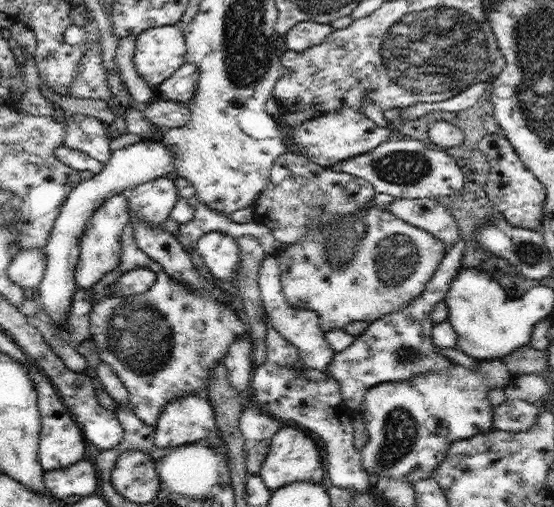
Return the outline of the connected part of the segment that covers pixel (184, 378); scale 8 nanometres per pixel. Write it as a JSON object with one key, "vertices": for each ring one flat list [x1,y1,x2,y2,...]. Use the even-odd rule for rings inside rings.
{"vertices":[[131,224,126,226,124,238,121,240,119,266,114,271,107,272,107,275,95,284,92,289,92,302,94,309,89,316,89,328,99,359,109,364,111,370,124,383,129,393,127,406,140,420,143,420,144,424,150,426,157,425,163,408,171,400,187,393,205,393,207,384,213,376,213,368,217,366,215,362,222,362,230,345,238,336,248,335,238,315,226,308,218,298,195,294,187,284,174,280,157,261,147,256,147,253,136,244],[137,268,149,268,155,272,156,280,151,289,139,295,114,296,110,292,111,286,119,282,125,272,137,270]]}

